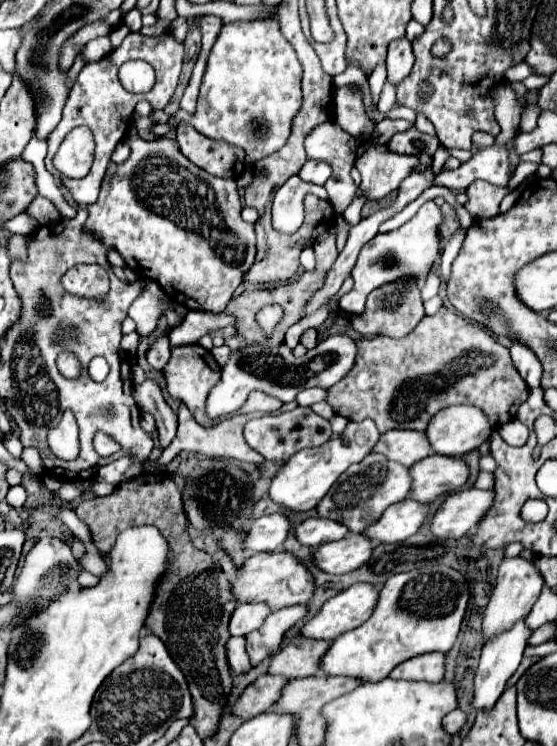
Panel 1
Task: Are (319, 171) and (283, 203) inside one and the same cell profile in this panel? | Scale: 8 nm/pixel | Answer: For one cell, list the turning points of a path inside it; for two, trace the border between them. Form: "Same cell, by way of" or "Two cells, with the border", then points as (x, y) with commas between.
Two cells, with the border (298, 175), (299, 179), (320, 186), (325, 185)

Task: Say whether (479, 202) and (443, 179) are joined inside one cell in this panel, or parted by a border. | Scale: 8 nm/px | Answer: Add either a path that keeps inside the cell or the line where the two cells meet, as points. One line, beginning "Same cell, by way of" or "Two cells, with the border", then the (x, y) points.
Two cells, with the border (466, 190), (475, 181), (478, 180), (486, 181), (487, 183), (493, 184), (494, 186), (506, 187)

